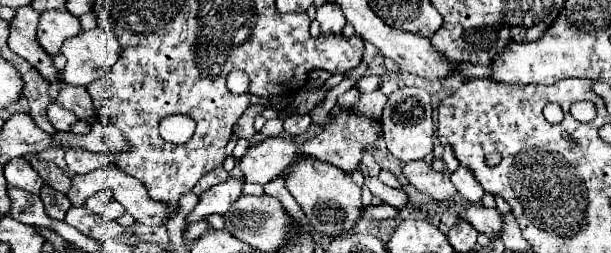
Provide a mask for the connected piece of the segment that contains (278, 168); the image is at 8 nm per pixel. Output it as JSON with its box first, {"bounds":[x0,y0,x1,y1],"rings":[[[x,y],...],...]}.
{"bounds":[240,137,298,183],"rings":[[[268,137],[250,147],[240,161],[240,169],[250,183],[268,183],[280,177],[298,159],[298,145],[292,137]]]}

